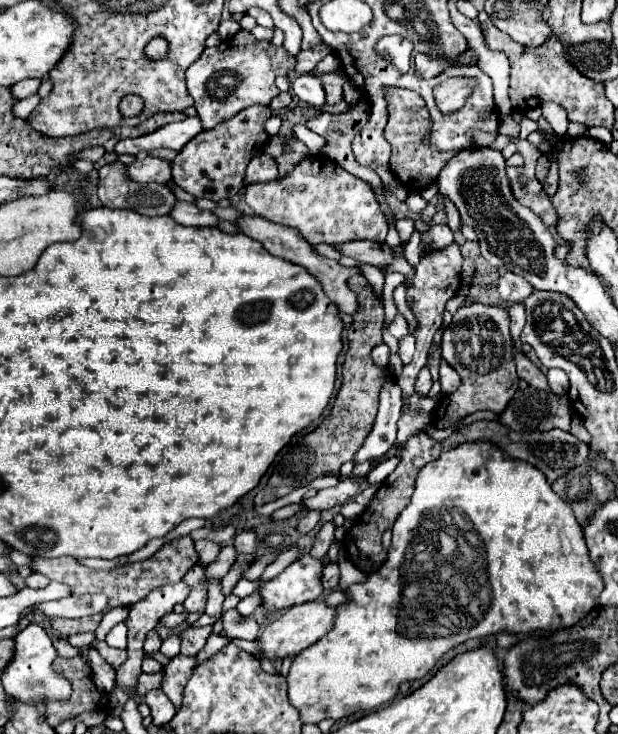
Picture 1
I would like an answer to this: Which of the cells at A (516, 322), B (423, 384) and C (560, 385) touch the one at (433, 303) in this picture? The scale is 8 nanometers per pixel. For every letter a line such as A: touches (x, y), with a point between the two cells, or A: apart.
A: apart
B: touches (417, 376)
C: apart

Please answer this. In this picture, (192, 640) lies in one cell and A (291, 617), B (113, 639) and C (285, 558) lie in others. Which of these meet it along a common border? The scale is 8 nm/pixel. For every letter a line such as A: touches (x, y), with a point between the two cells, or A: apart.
A: apart
B: apart
C: apart

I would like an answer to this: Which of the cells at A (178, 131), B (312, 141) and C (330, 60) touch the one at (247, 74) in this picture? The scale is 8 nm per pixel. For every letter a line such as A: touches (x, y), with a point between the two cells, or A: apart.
A: touches (201, 121)
B: apart
C: apart

